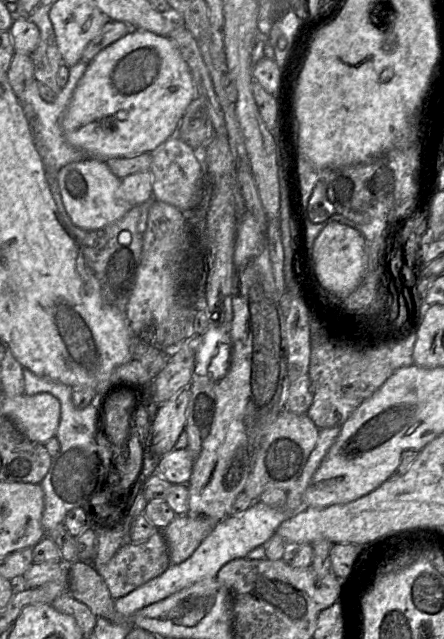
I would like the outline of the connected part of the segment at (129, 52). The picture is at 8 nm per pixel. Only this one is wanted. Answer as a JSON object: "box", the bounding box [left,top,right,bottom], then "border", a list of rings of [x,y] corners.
{"box":[61,29,195,160],"border":[[[131,29],[88,63],[62,116],[61,127],[67,142],[86,151],[90,157],[102,160],[131,158],[142,153],[152,153],[175,136],[187,107],[195,97],[191,72],[172,40],[166,35]]]}

